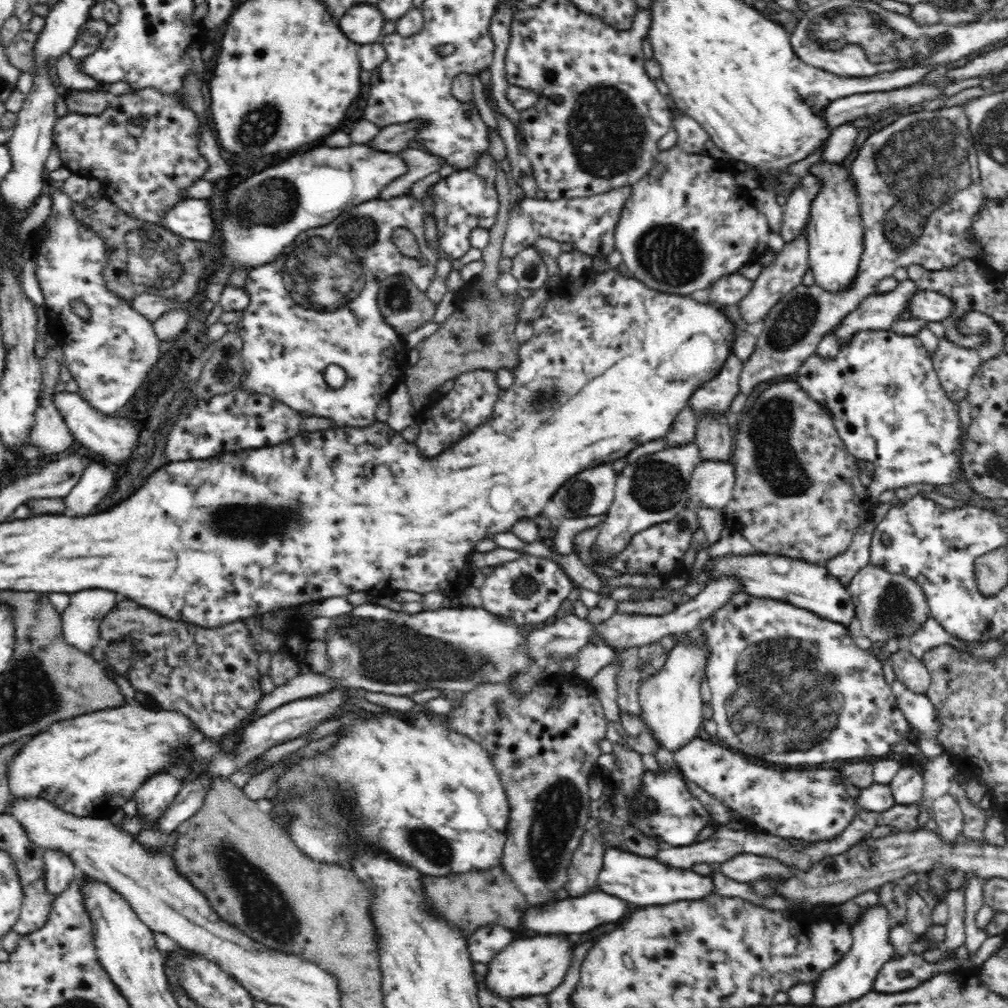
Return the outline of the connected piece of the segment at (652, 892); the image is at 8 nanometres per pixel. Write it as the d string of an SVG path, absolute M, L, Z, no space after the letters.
M614 847L605 850L602 870L598 873L597 885L600 891L614 895L634 906L672 904L678 900L702 900L715 893L713 880L708 876L700 876L690 870L678 870L674 866L660 864L658 859L638 856Z

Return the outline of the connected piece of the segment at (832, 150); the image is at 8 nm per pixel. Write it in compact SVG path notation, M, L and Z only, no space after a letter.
M851 122L841 124L831 130L826 147L820 154L820 160L825 160L830 164L843 164L843 162L846 162L848 154L852 154L854 146L856 146L858 134L860 134L860 128Z

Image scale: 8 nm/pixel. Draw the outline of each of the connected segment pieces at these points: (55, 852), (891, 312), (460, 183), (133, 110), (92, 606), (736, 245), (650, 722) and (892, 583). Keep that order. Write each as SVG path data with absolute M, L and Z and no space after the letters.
M45 849L43 859L46 889L58 896L70 886L78 870L62 849Z
M912 280L900 281L897 288L884 295L868 296L853 312L847 314L834 330L840 348L848 345L861 331L890 331L892 323L908 310L910 298L919 292Z
M482 153L470 168L454 170L429 188L429 194L433 196L433 217L439 246L446 258L460 259L470 250L469 231L474 228L490 230L493 227L499 207L499 194L494 187L498 169L498 163L490 153Z
M153 88L130 90L127 95L111 95L108 108L102 114L78 114L69 112L56 120L52 141L60 151L64 166L73 174L84 178L96 178L106 198L122 211L152 225L163 224L166 212L184 199L180 192L193 182L200 180L208 168L208 162L198 153L198 142L194 132L198 128L198 117L181 102L178 94L165 94Z
M104 589L81 590L70 594L69 605L61 613L62 635L66 642L91 656L91 650L104 643L99 637L100 621L114 608L119 598L117 593Z
M677 145L671 149L659 151L655 156L655 161L650 172L638 180L636 184L630 186L630 191L631 194L624 203L615 228L615 248L622 255L622 261L626 265L626 269L628 269L628 274L652 290L684 297L698 290L709 290L722 277L738 273L744 265L758 263L761 259L760 257L769 248L766 242L768 242L768 235L771 232L770 226L766 217L759 212L758 203L749 203L746 190L734 181L734 174L732 174L729 165L719 163L715 157L710 156L705 151L698 154L690 154L689 152L684 152Z
M697 630L680 634L679 639L679 643L669 652L662 670L643 680L638 693L643 722L651 728L657 745L671 753L676 753L694 737L703 734L700 683L706 676L707 648Z
M868 565L856 572L847 588L855 604L855 618L860 622L860 630L871 642L889 642L898 638L908 641L931 617L922 587L904 575Z

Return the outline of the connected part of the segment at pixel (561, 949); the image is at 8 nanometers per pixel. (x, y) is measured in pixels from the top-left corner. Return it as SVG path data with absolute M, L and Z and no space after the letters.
M566 933L537 934L535 937L514 939L487 964L488 971L483 981L494 994L507 1001L522 996L550 994L562 984L570 966L572 951L578 942L576 937Z

